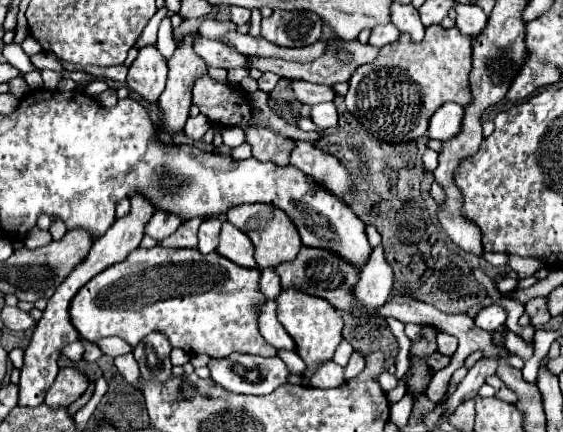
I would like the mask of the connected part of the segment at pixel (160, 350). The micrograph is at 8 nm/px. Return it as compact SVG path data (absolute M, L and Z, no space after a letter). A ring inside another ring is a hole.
M151 333L147 335L147 341L143 345L137 345L133 349L133 355L141 369L141 381L157 381L165 383L173 377L171 361L169 361L171 345L163 333Z

